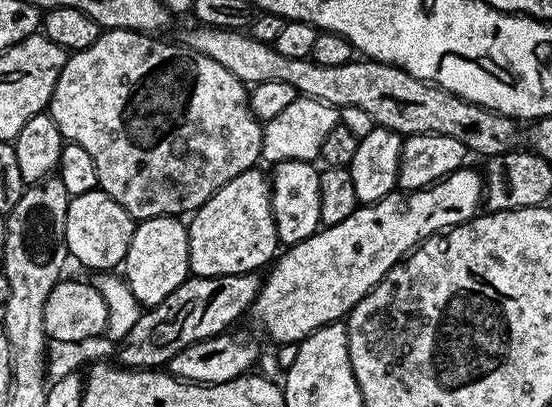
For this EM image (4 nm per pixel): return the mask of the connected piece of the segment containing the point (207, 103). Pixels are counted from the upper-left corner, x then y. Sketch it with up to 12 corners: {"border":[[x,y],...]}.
{"border":[[151,34],[68,55],[49,119],[136,222],[260,163],[225,66]]}

